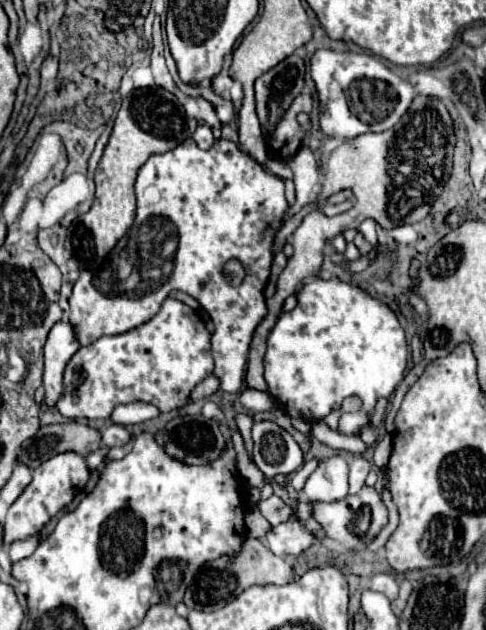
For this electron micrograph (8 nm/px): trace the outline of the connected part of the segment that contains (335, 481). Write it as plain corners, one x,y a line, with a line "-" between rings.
341,455
321,461
303,487
303,497
311,503
315,501
331,503
343,499
345,495
347,495
347,461

